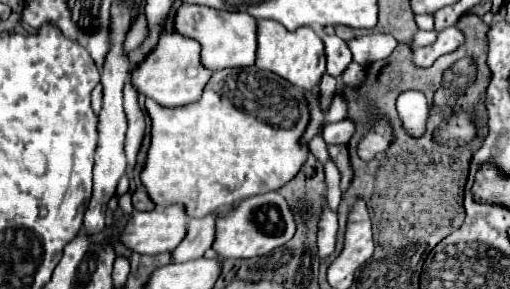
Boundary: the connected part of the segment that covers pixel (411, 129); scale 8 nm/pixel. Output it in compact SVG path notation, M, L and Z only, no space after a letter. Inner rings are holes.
M406 90L396 100L396 110L404 120L404 128L412 136L424 134L424 122L430 116L430 106L420 90ZM406 110L406 112L402 112Z

